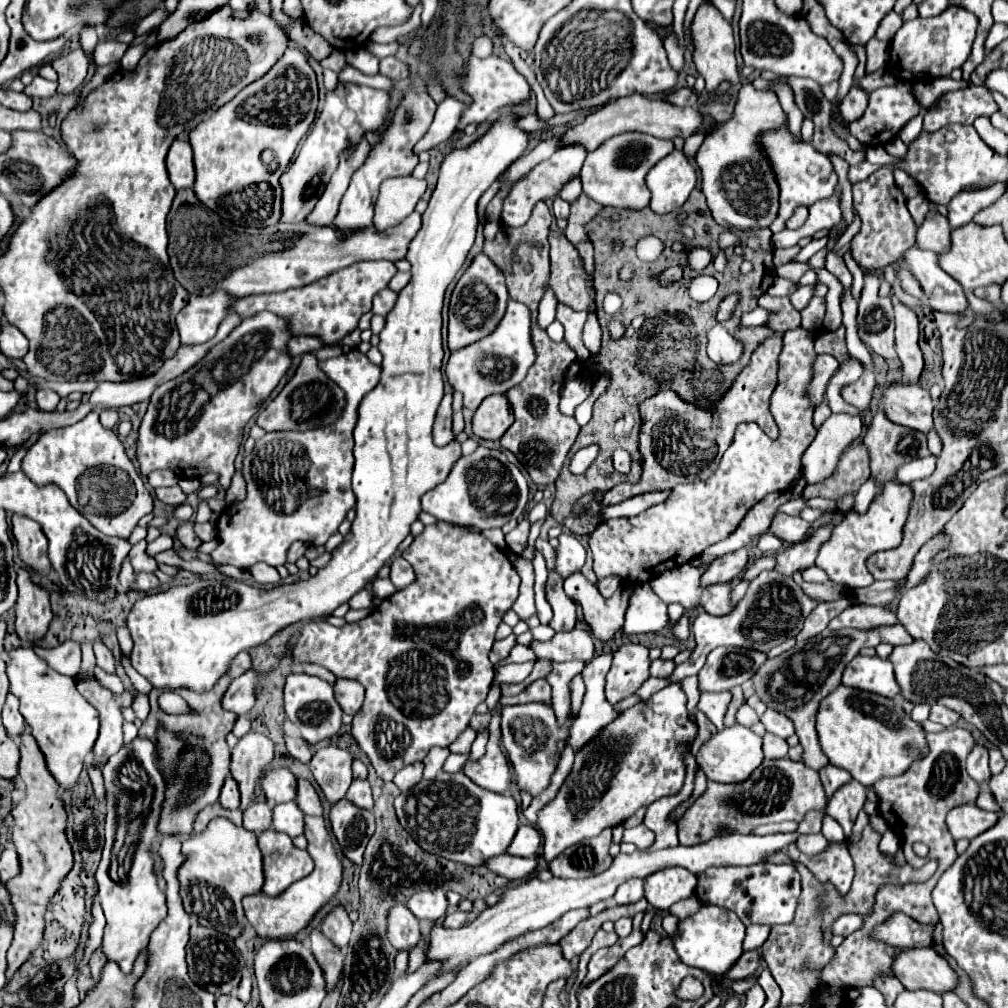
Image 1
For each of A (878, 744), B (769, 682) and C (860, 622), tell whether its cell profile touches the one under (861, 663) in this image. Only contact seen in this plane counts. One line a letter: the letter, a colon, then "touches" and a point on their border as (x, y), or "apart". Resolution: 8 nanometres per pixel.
A: touches (869, 691)
B: touches (845, 668)
C: apart

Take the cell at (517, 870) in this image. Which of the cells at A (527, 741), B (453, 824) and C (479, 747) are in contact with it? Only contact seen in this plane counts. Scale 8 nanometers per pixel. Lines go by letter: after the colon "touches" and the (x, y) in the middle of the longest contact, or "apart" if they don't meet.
A: apart
B: touches (494, 857)
C: apart

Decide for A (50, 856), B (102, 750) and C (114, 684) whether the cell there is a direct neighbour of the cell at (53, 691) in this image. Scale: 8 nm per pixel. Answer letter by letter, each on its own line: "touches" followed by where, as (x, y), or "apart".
A: touches (45, 759)
B: touches (94, 708)
C: apart

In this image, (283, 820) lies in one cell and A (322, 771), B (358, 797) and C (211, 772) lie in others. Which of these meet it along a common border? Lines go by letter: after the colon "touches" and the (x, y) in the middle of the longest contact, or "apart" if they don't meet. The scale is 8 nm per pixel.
A: apart
B: apart
C: apart

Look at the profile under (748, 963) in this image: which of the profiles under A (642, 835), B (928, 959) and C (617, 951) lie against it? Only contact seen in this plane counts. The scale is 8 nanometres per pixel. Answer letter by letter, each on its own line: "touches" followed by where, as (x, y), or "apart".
A: apart
B: apart
C: apart

